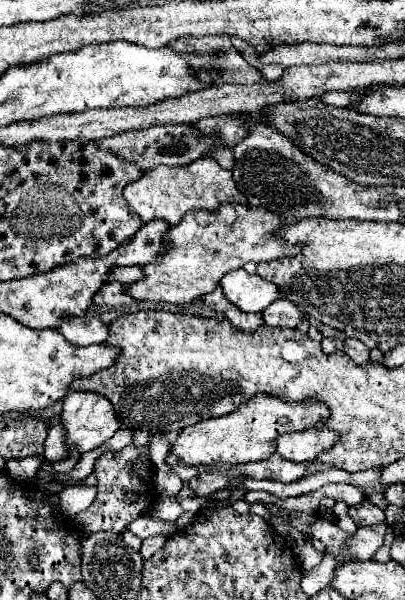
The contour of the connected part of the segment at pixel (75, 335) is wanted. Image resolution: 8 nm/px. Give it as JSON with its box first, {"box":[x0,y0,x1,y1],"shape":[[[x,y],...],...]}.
{"box":[57,314,107,346],"shape":[[[85,314],[83,318],[69,316],[61,320],[57,330],[75,346],[101,344],[107,338],[107,326],[93,314]]]}

